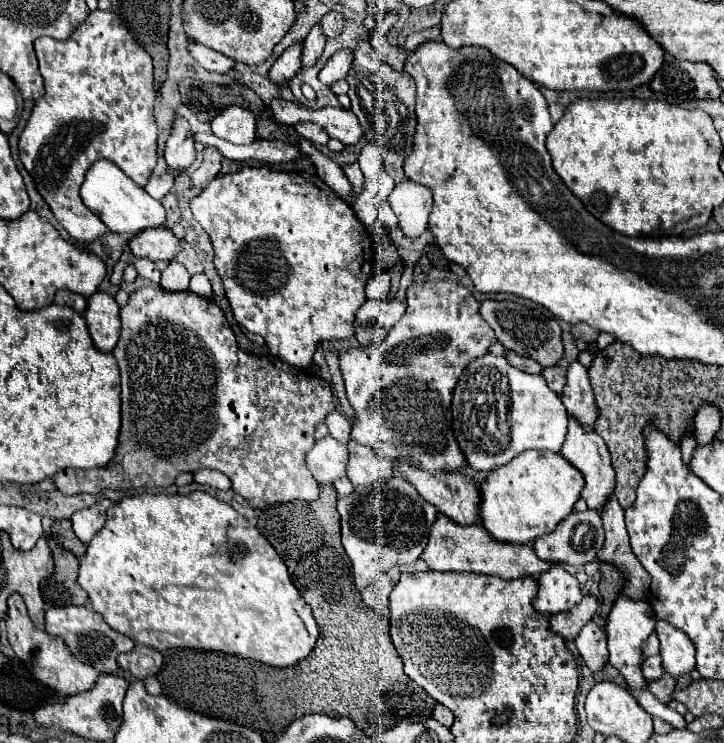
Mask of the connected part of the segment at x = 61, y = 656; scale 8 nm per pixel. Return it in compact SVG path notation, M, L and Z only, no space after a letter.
M13 594L9 598L9 612L5 616L5 626L7 626L9 644L15 652L15 656L25 664L25 668L31 672L31 676L35 680L39 680L41 684L45 684L53 690L57 702L65 702L69 696L83 694L95 686L99 672L93 666L75 660L75 656L71 656L71 652L67 650L65 642L61 638L51 638L45 630L35 628L35 624L29 620L27 608L19 594Z

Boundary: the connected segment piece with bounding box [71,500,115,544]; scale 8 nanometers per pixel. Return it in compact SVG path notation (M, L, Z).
M99 500L97 504L93 504L91 508L79 510L71 516L73 522L73 532L77 534L77 538L87 544L105 524L105 512L109 506L113 506L113 500Z

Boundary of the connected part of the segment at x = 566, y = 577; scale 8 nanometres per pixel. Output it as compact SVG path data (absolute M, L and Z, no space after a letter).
M553 564L545 574L537 580L537 596L533 600L533 606L541 614L559 614L567 612L577 602L581 602L583 594L579 590L579 582L575 576L565 572L559 564Z

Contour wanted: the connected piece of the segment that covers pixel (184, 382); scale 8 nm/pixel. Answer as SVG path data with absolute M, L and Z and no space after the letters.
M139 288L135 292L129 294L129 302L121 308L121 338L113 350L113 356L119 362L121 368L121 396L123 396L123 408L121 408L121 436L119 436L119 446L117 446L117 454L115 458L109 462L109 466L105 468L91 468L91 470L75 470L75 468L67 468L55 474L55 484L63 494L81 494L81 492L101 492L101 490L133 490L133 488L167 488L175 482L175 476L181 472L197 472L201 468L213 468L223 472L231 484L233 490L237 494L241 494L245 500L249 500L249 504L253 508L265 508L269 504L277 504L277 502L293 502L293 500L317 500L319 496L319 484L315 482L313 474L309 472L309 468L305 466L305 454L309 452L309 448L315 444L313 432L315 426L319 422L325 420L325 416L329 412L335 410L333 398L331 398L331 388L325 380L307 374L299 368L293 368L289 364L285 364L283 360L275 358L275 356L267 356L267 358L259 358L259 362L255 362L255 354L249 354L245 350L241 350L235 342L233 330L225 320L223 310L211 302L209 298L197 296L193 292L167 292L163 288Z

